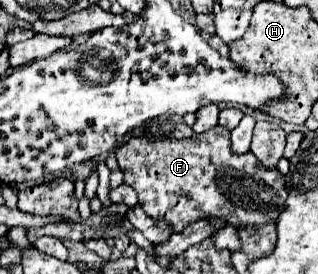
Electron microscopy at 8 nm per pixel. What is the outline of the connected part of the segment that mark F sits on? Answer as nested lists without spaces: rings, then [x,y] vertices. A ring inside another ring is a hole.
[[[220,125],[202,135],[192,135],[182,141],[148,141],[146,137],[132,137],[116,149],[116,155],[126,185],[130,185],[138,193],[138,205],[150,217],[166,219],[174,227],[174,231],[182,231],[186,225],[198,221],[200,217],[220,217],[234,227],[264,225],[268,221],[276,221],[278,213],[284,209],[278,207],[278,197],[286,197],[284,175],[280,175],[278,169],[264,169],[252,153],[234,155],[230,151],[230,131]]]

